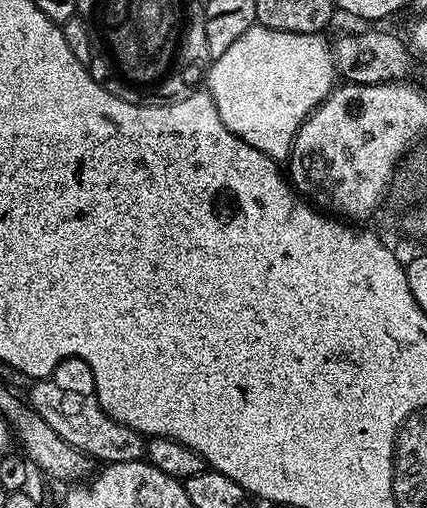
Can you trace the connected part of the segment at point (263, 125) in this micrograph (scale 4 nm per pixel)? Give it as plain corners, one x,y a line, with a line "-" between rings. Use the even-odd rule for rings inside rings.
253,25
226,49
226,53
215,56
206,72
206,90
211,95
222,117
222,125
230,129
246,145
254,145
258,153
284,161
292,154
294,137
306,121
306,117
329,95
338,83
336,62
332,56
333,44
324,40
323,34
286,33
268,26

